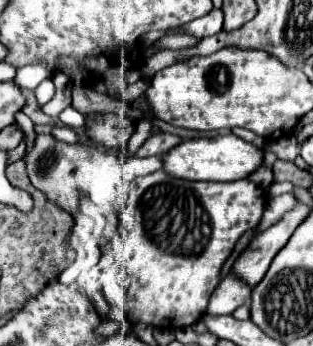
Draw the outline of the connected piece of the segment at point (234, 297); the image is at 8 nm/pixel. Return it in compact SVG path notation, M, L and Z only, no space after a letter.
M231 273L217 285L209 299L209 309L207 313L217 315L231 315L239 305L243 305L251 295L251 289L245 283L239 283Z

